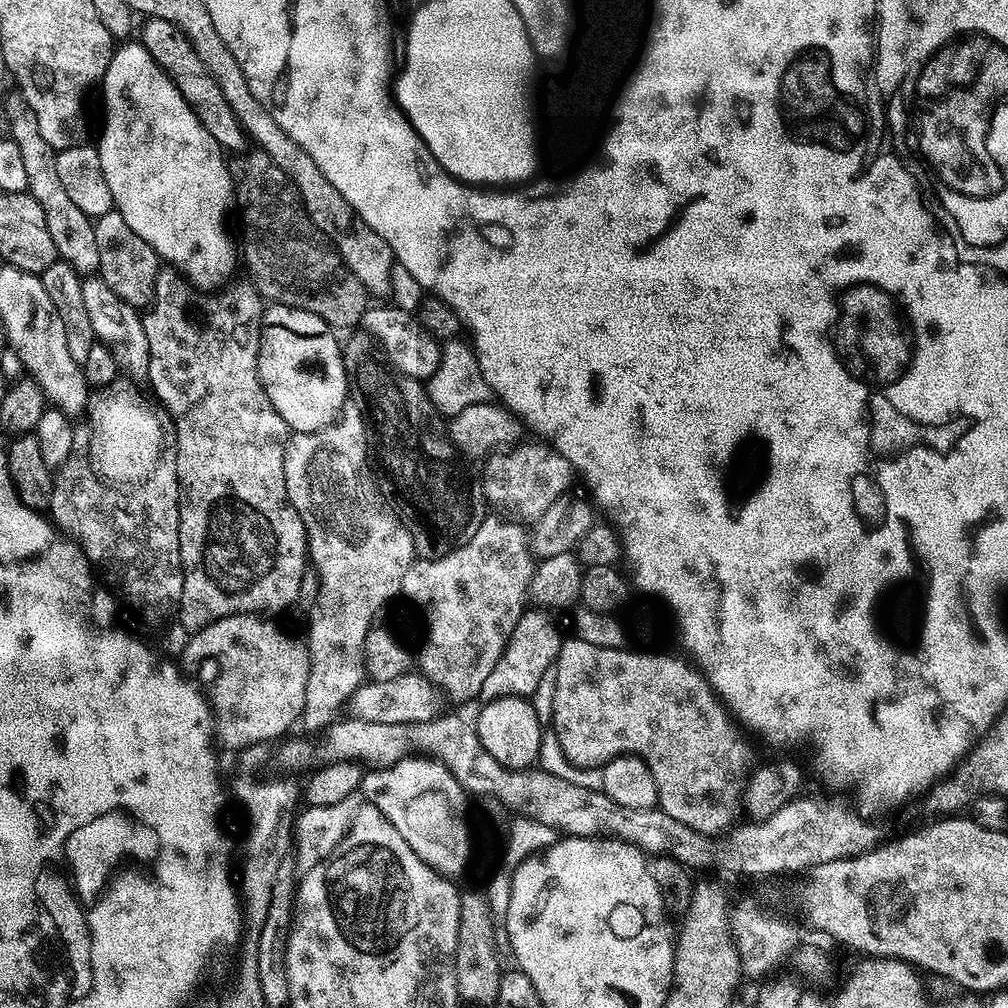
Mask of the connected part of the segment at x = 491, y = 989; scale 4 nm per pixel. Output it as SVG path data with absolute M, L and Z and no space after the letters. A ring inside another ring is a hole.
M463 893L460 900L458 946L455 950L455 974L461 999L467 1003L470 1001L490 1006L497 998L502 974L498 964L500 958L493 942L495 927L487 899L481 893Z

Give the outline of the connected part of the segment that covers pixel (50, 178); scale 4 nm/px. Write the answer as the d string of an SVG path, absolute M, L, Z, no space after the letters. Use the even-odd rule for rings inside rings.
M18 90L7 93L5 100L8 101L3 101L2 106L8 115L10 138L16 143L18 150L22 150L22 163L26 166L28 191L32 193L46 214L46 227L50 230L50 238L54 238L57 257L68 263L76 272L95 273L100 263L93 217L82 214L82 210L78 210L78 205L66 195L66 189L58 178L56 152L48 145L46 138L42 138L38 130L38 118L34 110L30 110L30 102L26 102L26 98Z

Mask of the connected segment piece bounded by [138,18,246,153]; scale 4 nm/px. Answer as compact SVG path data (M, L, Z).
M148 18L143 21L142 27L139 29L138 40L146 50L150 50L154 62L158 62L158 66L162 66L162 70L172 79L174 86L178 86L182 98L186 98L186 102L194 110L198 122L202 122L202 126L206 126L206 130L210 130L211 136L220 143L221 148L229 153L236 151L239 153L241 151L239 148L246 144L246 133L241 128L234 110L230 110L230 102L226 102L218 82L214 82L214 78L206 70L206 66L202 66L198 54L194 54L194 46L190 46L186 34L182 30L178 30L178 26L174 26L162 18Z

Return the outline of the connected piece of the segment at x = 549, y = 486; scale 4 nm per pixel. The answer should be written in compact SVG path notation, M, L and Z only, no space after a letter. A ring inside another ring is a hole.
M532 442L536 444L518 444L505 450L496 450L483 461L484 464L484 489L482 495L489 505L492 504L497 513L505 519L519 524L533 524L540 519L556 500L560 499L571 489L574 473L572 464L562 458L553 447L549 445Z

